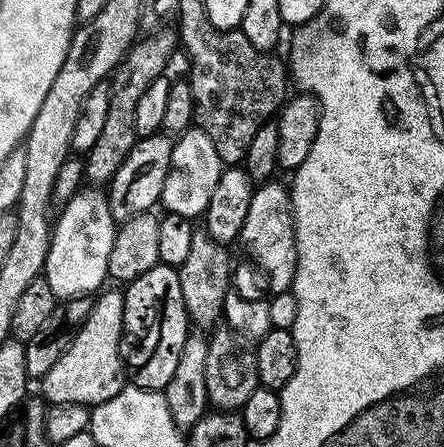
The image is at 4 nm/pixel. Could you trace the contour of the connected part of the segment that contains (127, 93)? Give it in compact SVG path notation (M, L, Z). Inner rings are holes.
M163 27L155 32L141 36L136 44L128 50L123 61L116 66L110 78L110 108L106 114L106 124L98 134L98 143L90 147L84 163L84 176L89 182L107 183L112 176L122 167L122 161L134 148L138 134L134 127L134 114L142 94L154 79L165 76L164 68L172 57L172 52L178 49L178 33L175 28ZM92 180L92 181L90 181Z

